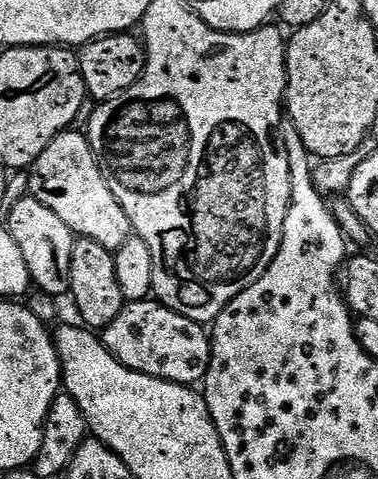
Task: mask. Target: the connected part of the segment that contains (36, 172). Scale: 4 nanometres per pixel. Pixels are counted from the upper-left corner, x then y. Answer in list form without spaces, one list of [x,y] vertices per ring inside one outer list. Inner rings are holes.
[[[77,129],[61,131],[49,142],[47,149],[39,153],[39,157],[27,171],[27,191],[32,198],[43,201],[43,205],[47,205],[47,209],[51,209],[51,213],[55,213],[55,217],[59,217],[59,221],[63,221],[63,225],[67,225],[67,229],[71,229],[74,236],[99,241],[103,249],[115,252],[119,245],[123,245],[123,241],[127,241],[133,234],[133,226],[127,213],[123,213],[123,205],[119,205],[115,193],[111,193],[99,169],[88,134],[81,132],[80,135]]]

